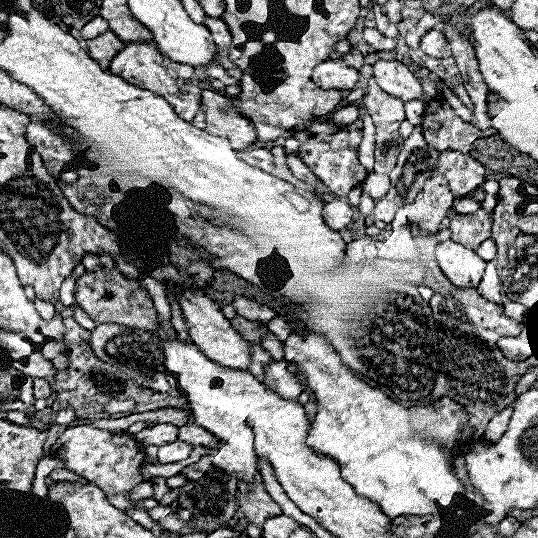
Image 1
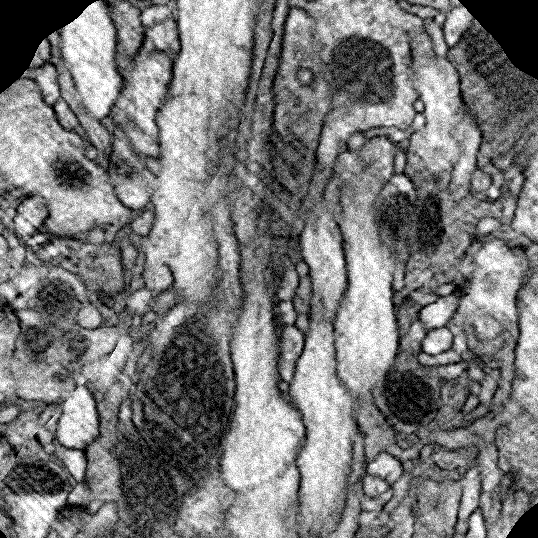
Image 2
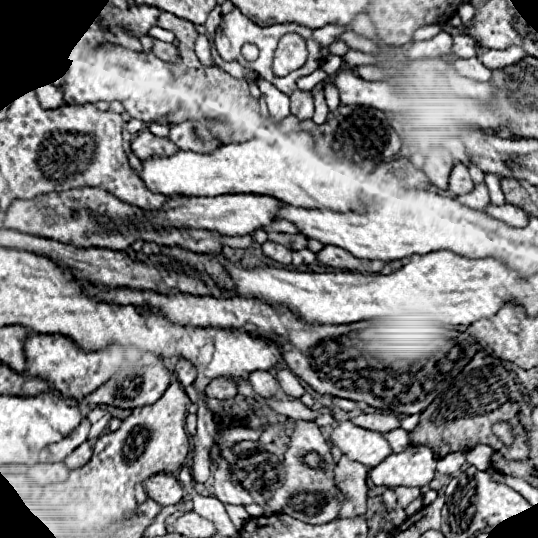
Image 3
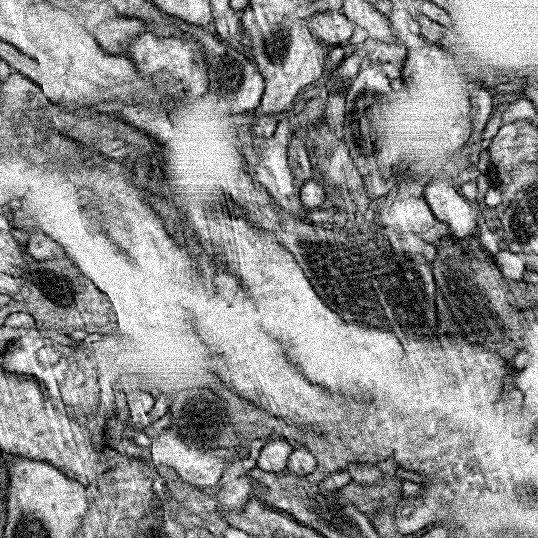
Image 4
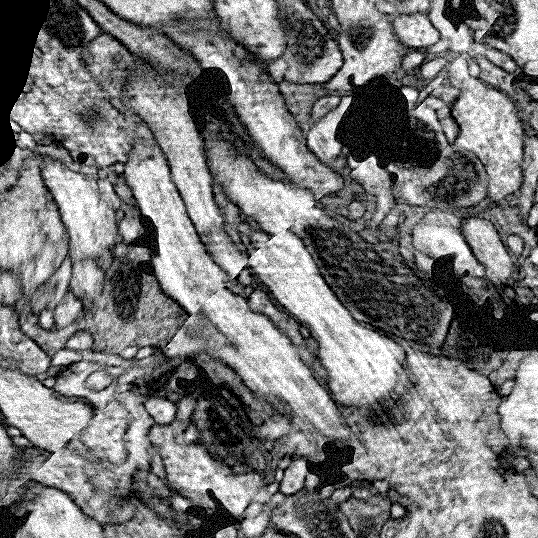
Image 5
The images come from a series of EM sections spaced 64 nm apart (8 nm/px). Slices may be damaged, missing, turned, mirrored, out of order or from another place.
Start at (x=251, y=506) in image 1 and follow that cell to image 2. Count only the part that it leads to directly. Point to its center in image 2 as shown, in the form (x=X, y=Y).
(x=378, y=435)

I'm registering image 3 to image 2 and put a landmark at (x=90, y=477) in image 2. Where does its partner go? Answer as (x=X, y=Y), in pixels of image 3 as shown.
(x=463, y=449)

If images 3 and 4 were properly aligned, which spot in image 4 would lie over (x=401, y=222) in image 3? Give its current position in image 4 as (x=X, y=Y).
(x=256, y=376)

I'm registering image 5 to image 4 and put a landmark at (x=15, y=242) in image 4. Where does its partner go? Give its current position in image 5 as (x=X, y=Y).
(x=113, y=211)

